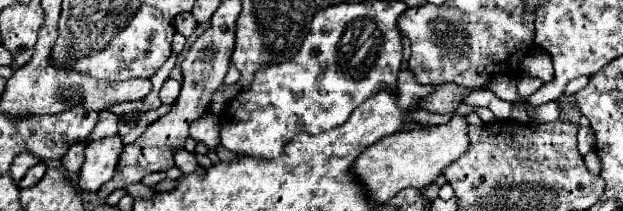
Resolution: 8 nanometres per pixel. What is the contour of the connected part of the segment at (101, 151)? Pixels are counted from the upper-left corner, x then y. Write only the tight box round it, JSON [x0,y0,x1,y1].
[79,134,125,190]

